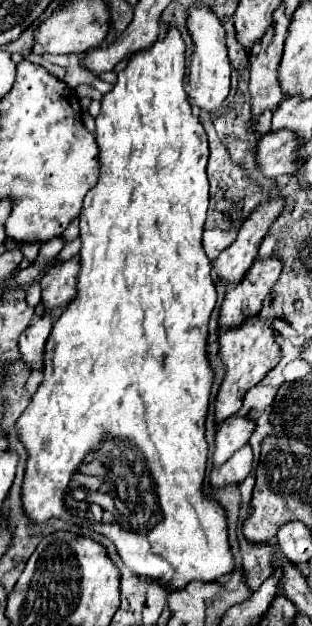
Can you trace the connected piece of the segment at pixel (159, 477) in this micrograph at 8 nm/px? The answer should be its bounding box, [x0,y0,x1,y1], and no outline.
[17,26,233,590]

